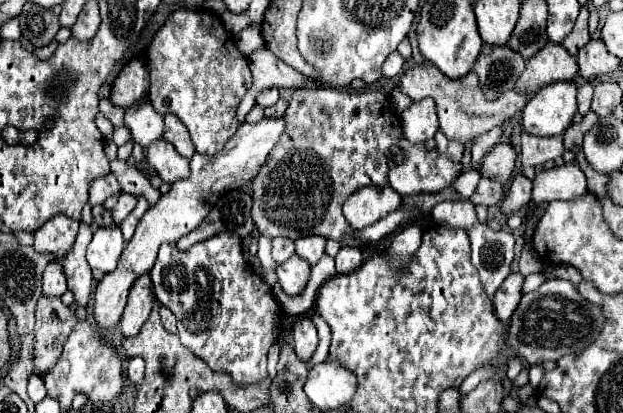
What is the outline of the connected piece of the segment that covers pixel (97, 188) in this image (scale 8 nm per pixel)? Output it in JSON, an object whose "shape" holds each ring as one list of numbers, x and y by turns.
{"shape":[[108,173,104,177,98,177,96,181,92,181,90,185,90,205,102,205,110,195,120,193,120,183,116,181,114,173]]}

